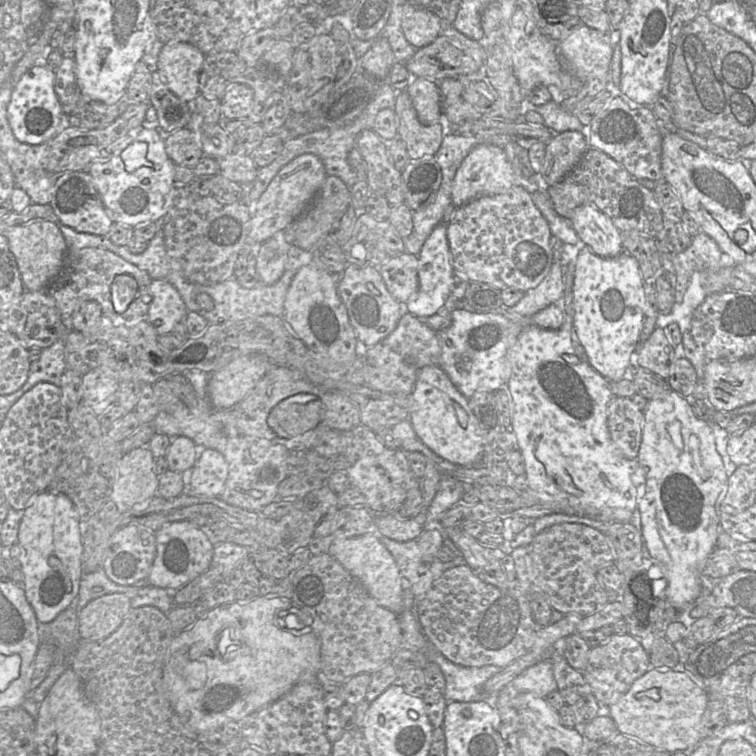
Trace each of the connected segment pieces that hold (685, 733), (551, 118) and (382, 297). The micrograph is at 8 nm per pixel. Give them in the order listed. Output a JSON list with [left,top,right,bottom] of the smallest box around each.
[[608,667,707,752],[535,90,589,145],[337,264,401,347]]

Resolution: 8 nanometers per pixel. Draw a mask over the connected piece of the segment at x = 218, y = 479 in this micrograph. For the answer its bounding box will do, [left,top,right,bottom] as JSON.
[191,448,228,496]

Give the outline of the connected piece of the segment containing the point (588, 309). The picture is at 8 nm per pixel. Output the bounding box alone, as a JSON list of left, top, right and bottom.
[572,246,644,381]

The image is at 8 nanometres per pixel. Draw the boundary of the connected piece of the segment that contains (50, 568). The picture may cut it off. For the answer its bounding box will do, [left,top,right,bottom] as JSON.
[17,491,84,623]

